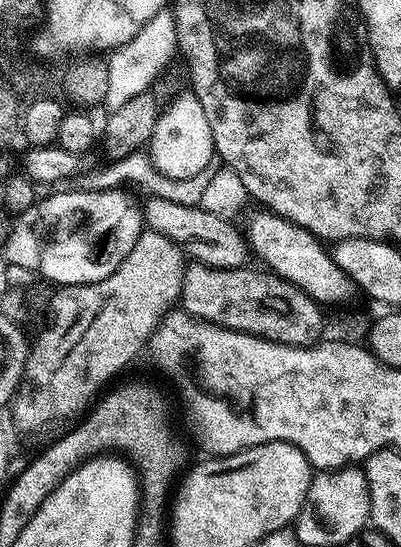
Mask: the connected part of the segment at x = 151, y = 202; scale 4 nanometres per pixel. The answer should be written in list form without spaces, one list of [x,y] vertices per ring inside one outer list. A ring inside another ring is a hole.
[[[149,196],[142,208],[142,221],[151,232],[164,235],[176,245],[208,245],[207,264],[214,269],[238,269],[245,264],[244,256],[249,256],[250,250],[246,239],[239,228],[231,225],[228,217],[219,217],[210,211],[201,209],[199,205],[183,206],[172,203],[168,199]]]

